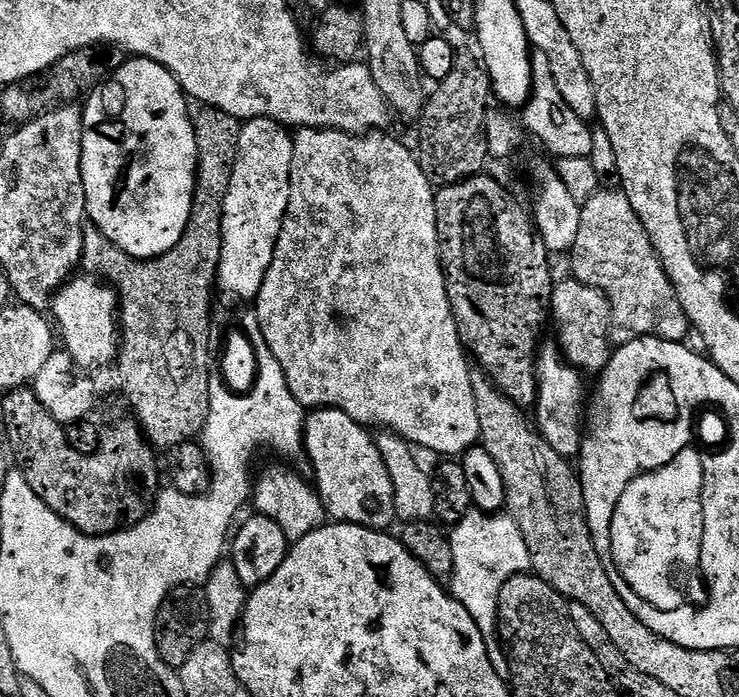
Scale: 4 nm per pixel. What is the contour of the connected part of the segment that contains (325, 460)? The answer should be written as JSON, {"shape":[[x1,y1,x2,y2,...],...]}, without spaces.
{"shape":[[317,408,307,417,304,425,304,435,302,437,302,448,303,451,308,451,308,460,312,463,312,472,316,475,314,487,319,493,322,503,324,503,327,515,331,517,333,521,343,522,346,524,357,524,363,528,388,530,391,529,391,524,394,522,397,523,398,520,396,515,396,506,394,504,394,482,390,480,390,470,386,468,386,462,382,460,382,454,378,450,373,433,370,434,368,432,371,431,369,431,365,425,358,423,354,418,350,418,350,414,346,414,342,410,338,410,337,408]]}

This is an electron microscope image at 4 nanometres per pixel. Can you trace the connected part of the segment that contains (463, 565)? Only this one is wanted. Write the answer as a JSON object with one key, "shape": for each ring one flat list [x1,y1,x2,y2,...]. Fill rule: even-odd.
{"shape":[[473,510,464,515,462,522,454,525,450,539,454,554,454,566,450,569,451,594,458,602,462,602,462,606,466,606,466,610,470,610,470,618,478,622,478,630,482,630,482,638,488,649,499,649,498,598,502,594,502,586,506,586,510,578,523,576,531,569,532,559,526,538,510,514]]}

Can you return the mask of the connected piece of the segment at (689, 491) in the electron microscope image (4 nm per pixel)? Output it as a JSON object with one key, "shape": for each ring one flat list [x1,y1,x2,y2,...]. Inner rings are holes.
{"shape":[[696,448,678,454,666,466,644,473,628,484,619,499,611,522,612,553,623,576,624,584,647,604,653,611,673,612,685,605,686,596,678,584,678,568,696,568,700,563,703,546,703,506,706,489,706,468]]}

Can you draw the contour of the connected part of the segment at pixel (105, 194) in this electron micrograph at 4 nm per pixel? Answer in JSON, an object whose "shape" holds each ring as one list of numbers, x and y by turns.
{"shape":[[143,58,129,59,117,72,111,73,108,79,87,97,83,105,84,113,84,137,82,138,82,182,86,190,86,202,88,203,87,219,91,227,97,228,108,241,114,246,118,246,126,254,130,254,139,260,153,260,178,246,186,226,190,222,192,213,192,203,196,193,196,171,200,155,198,154,198,142,196,141,196,126,193,113,188,113,189,97,184,95,183,88,158,62,145,60]]}

